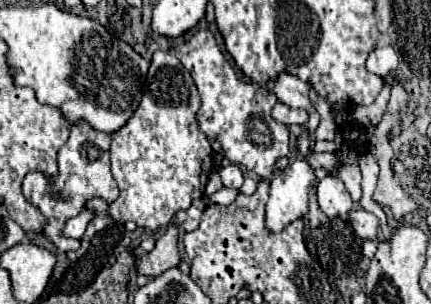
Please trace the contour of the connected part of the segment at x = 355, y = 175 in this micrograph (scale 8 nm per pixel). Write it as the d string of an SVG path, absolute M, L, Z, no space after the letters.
M345 164L339 171L332 174L332 176L345 184L354 203L360 201L362 197L362 176L359 166Z

